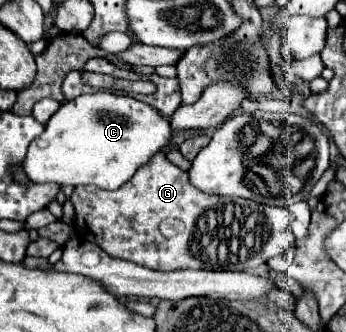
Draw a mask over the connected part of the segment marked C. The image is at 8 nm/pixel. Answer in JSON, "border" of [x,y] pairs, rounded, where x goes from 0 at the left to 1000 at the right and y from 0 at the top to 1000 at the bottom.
{"border":[[[243,283],[185,307],[133,367],[127,398],[92,422],[64,512],[104,554],[272,554],[301,572],[335,572],[370,548],[457,452],[468,452],[491,416],[497,386],[486,355],[451,343],[439,319],[364,283]]]}

